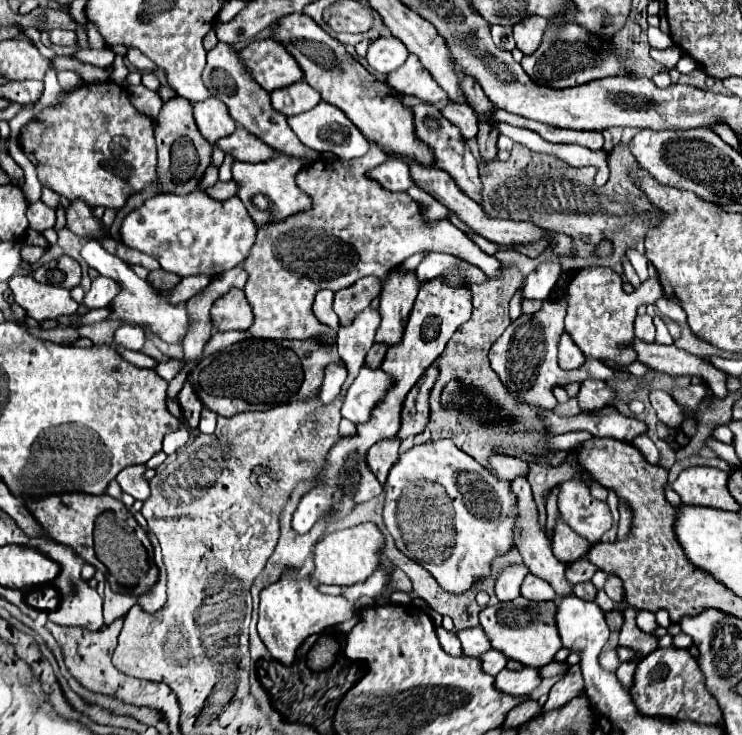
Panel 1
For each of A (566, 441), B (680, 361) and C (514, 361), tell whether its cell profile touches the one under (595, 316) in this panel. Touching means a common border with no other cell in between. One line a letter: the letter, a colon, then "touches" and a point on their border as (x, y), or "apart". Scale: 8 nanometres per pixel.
A: apart
B: touches (632, 349)
C: touches (565, 314)

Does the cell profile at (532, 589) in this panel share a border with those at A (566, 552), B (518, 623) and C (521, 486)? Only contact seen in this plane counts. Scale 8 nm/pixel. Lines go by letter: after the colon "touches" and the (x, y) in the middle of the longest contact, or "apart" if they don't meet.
A: apart
B: touches (537, 601)
C: touches (546, 581)

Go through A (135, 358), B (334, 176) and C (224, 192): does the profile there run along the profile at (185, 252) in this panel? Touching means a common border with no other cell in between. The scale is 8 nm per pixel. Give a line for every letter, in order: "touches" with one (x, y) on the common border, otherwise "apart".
A: apart
B: touches (251, 246)
C: touches (215, 199)

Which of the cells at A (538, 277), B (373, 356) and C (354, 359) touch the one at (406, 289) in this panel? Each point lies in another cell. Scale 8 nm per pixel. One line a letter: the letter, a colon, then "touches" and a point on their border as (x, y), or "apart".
A: apart
B: touches (381, 343)
C: touches (379, 324)

